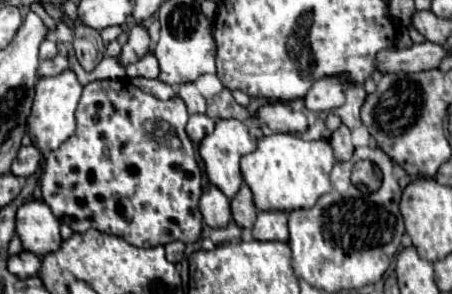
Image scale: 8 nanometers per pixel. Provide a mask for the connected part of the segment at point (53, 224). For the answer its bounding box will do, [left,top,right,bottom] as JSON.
[16,201,60,257]

